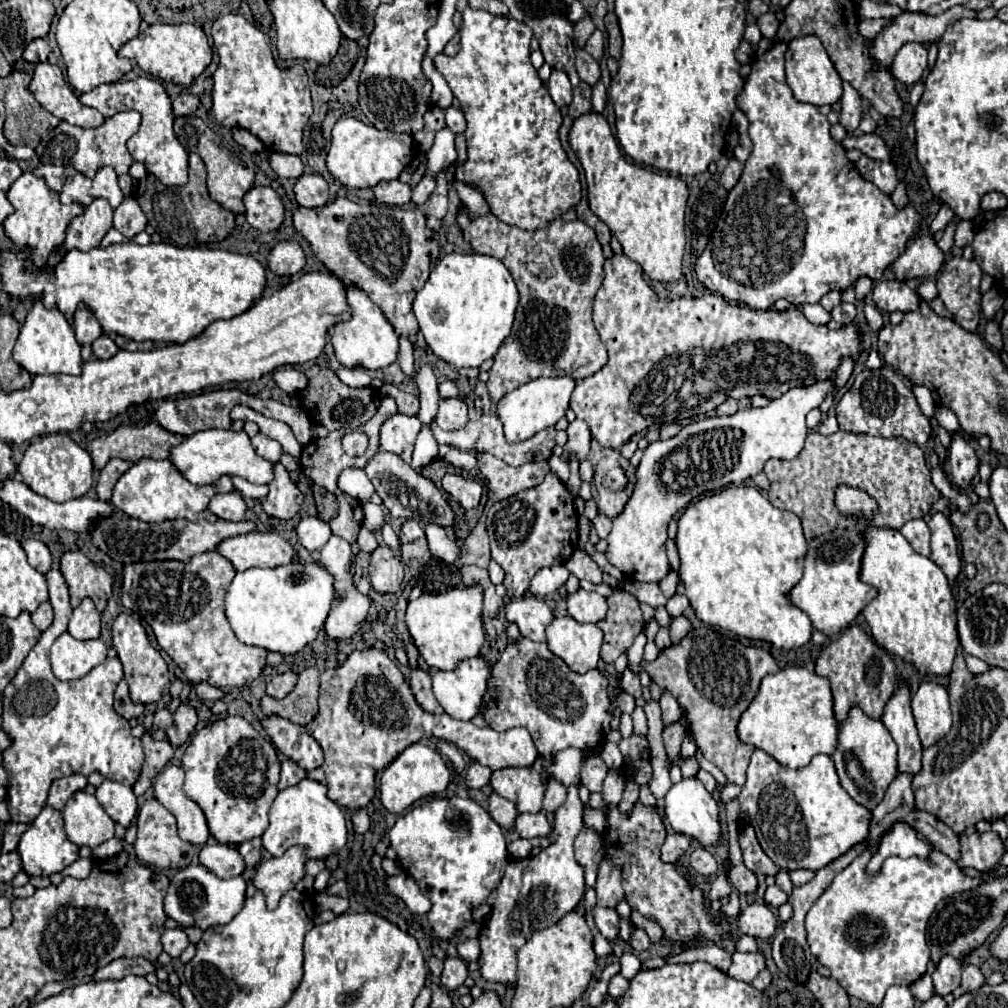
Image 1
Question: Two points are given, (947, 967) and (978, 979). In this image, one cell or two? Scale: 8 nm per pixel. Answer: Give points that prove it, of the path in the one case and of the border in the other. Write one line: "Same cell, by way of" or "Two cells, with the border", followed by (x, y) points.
Two cells, with the border (952, 993), (961, 984), (961, 973), (964, 962)

